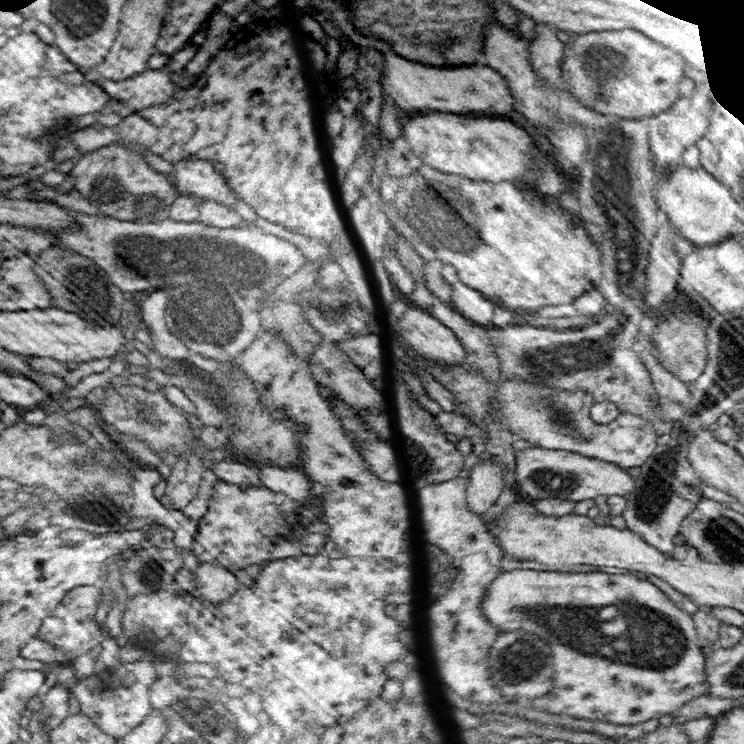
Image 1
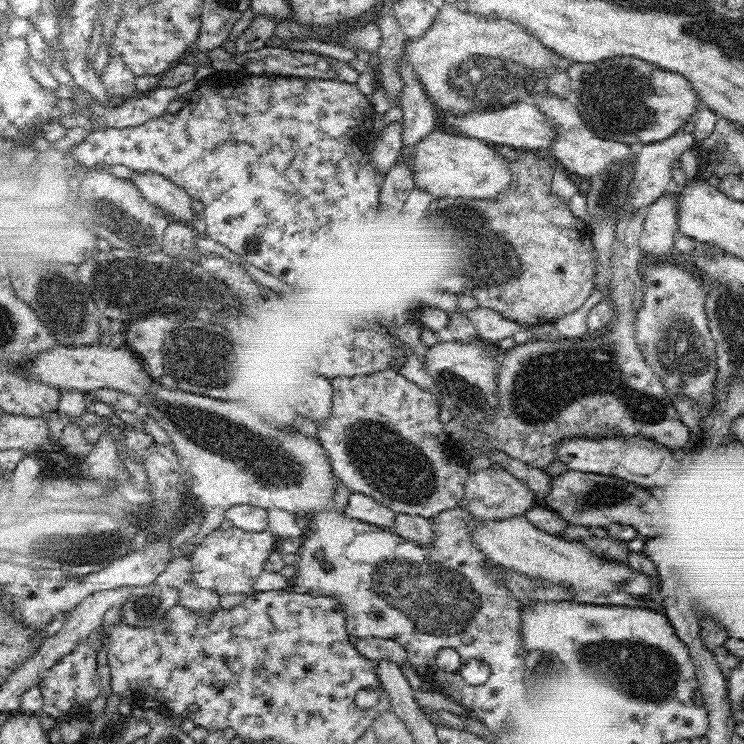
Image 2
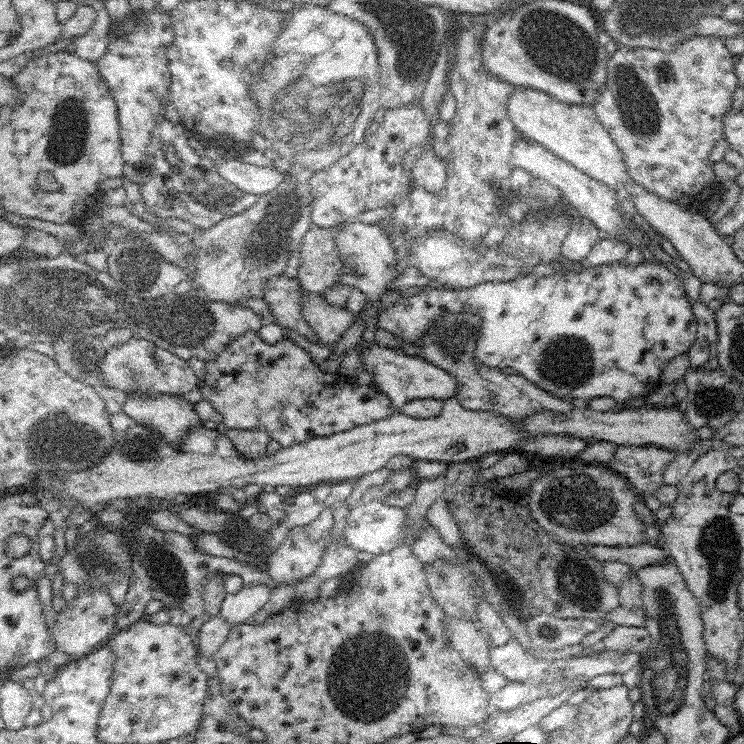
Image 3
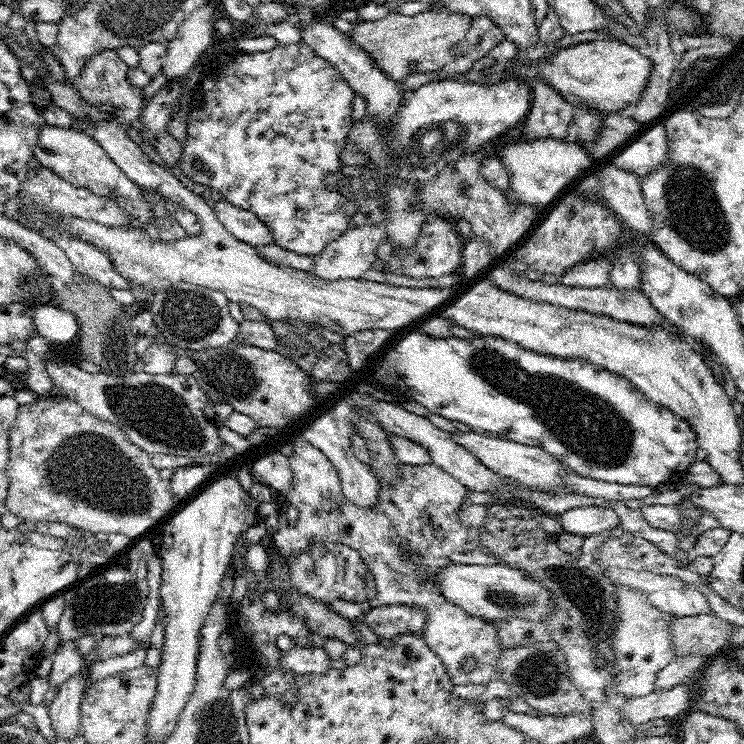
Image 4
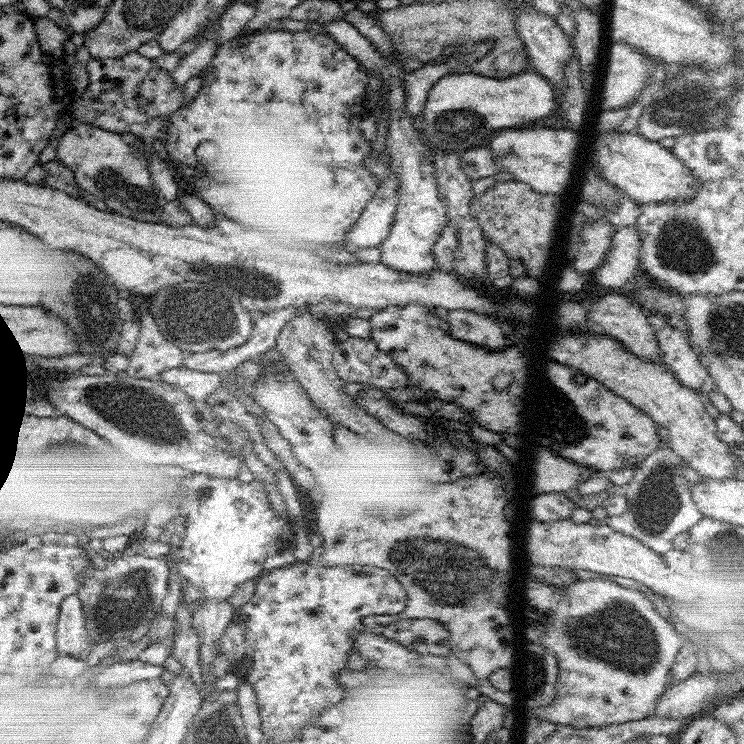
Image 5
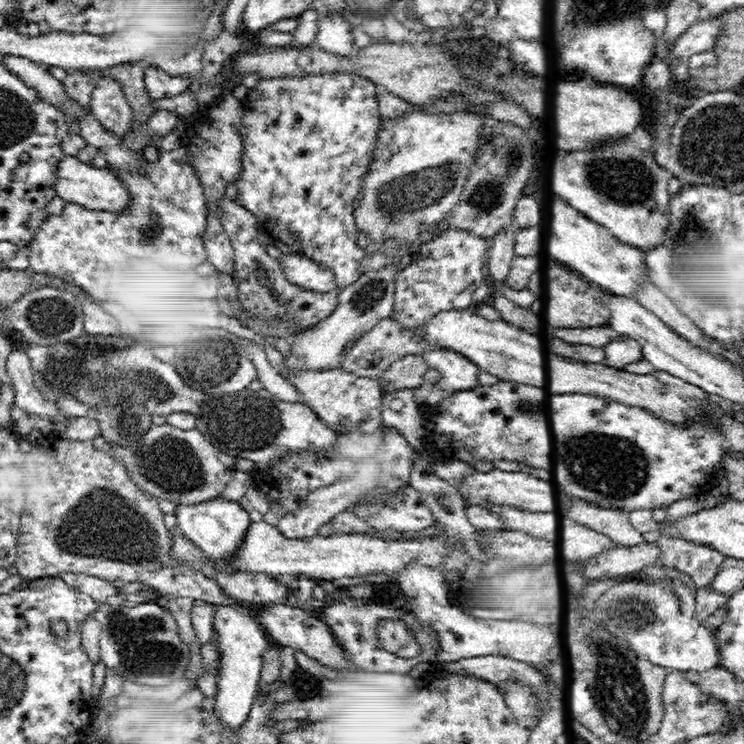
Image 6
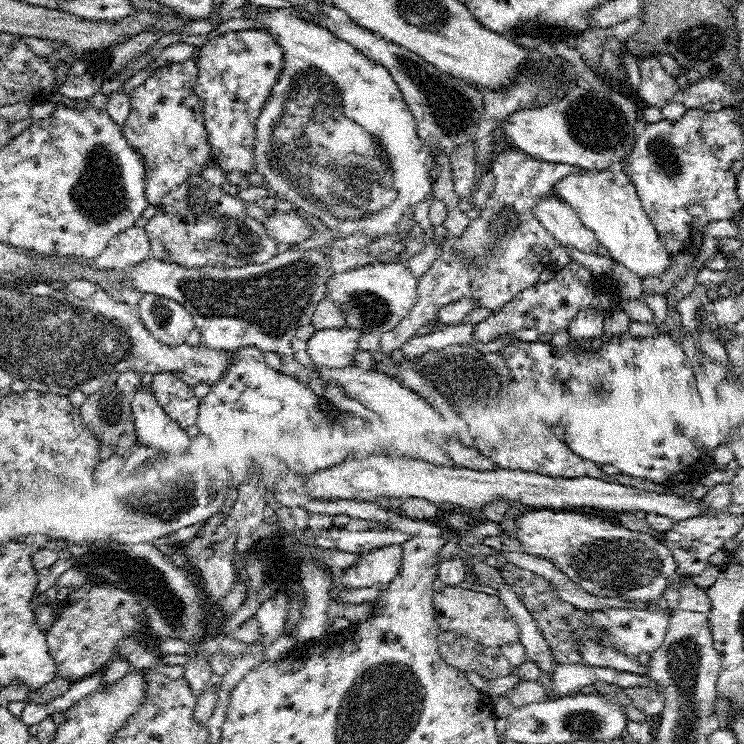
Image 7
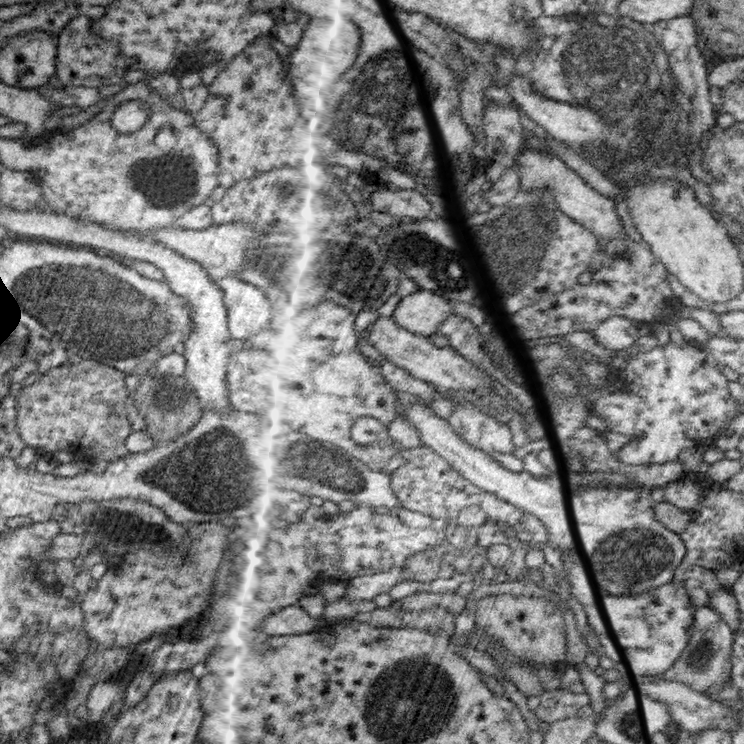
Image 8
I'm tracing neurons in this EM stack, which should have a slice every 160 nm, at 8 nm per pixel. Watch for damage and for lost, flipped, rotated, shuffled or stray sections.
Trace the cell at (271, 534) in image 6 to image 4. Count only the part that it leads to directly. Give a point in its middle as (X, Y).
(275, 470)

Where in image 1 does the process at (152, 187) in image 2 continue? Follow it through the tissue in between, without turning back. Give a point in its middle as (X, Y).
(197, 176)

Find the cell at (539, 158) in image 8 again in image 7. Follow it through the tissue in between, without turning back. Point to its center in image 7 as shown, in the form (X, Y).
(560, 220)

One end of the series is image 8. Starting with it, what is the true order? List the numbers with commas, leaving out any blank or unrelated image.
8, 7, 3, 6, 4, 5, 1, 2

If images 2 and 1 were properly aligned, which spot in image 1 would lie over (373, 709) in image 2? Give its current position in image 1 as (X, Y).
(406, 666)

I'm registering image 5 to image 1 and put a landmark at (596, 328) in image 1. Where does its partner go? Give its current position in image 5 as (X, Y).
(574, 304)

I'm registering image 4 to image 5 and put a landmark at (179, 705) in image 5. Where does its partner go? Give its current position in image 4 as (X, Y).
(169, 703)

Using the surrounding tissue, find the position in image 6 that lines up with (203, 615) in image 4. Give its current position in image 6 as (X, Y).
(252, 670)

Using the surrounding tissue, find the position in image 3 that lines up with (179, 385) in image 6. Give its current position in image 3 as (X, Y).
(116, 295)

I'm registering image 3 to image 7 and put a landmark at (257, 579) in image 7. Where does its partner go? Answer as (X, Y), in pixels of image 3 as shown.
(248, 542)

